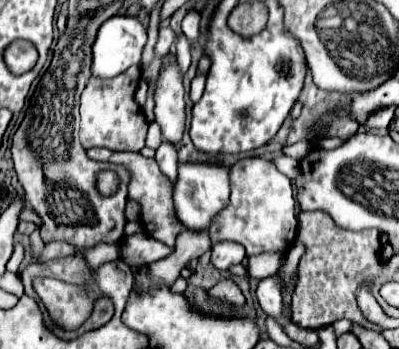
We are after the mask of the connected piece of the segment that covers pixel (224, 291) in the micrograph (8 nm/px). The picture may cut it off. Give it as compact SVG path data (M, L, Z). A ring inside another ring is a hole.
M225 278L225 280L217 282L209 290L209 296L211 298L217 298L217 300L227 300L229 304L235 304L235 306L243 306L245 304L245 298L243 298L239 286L231 278Z

